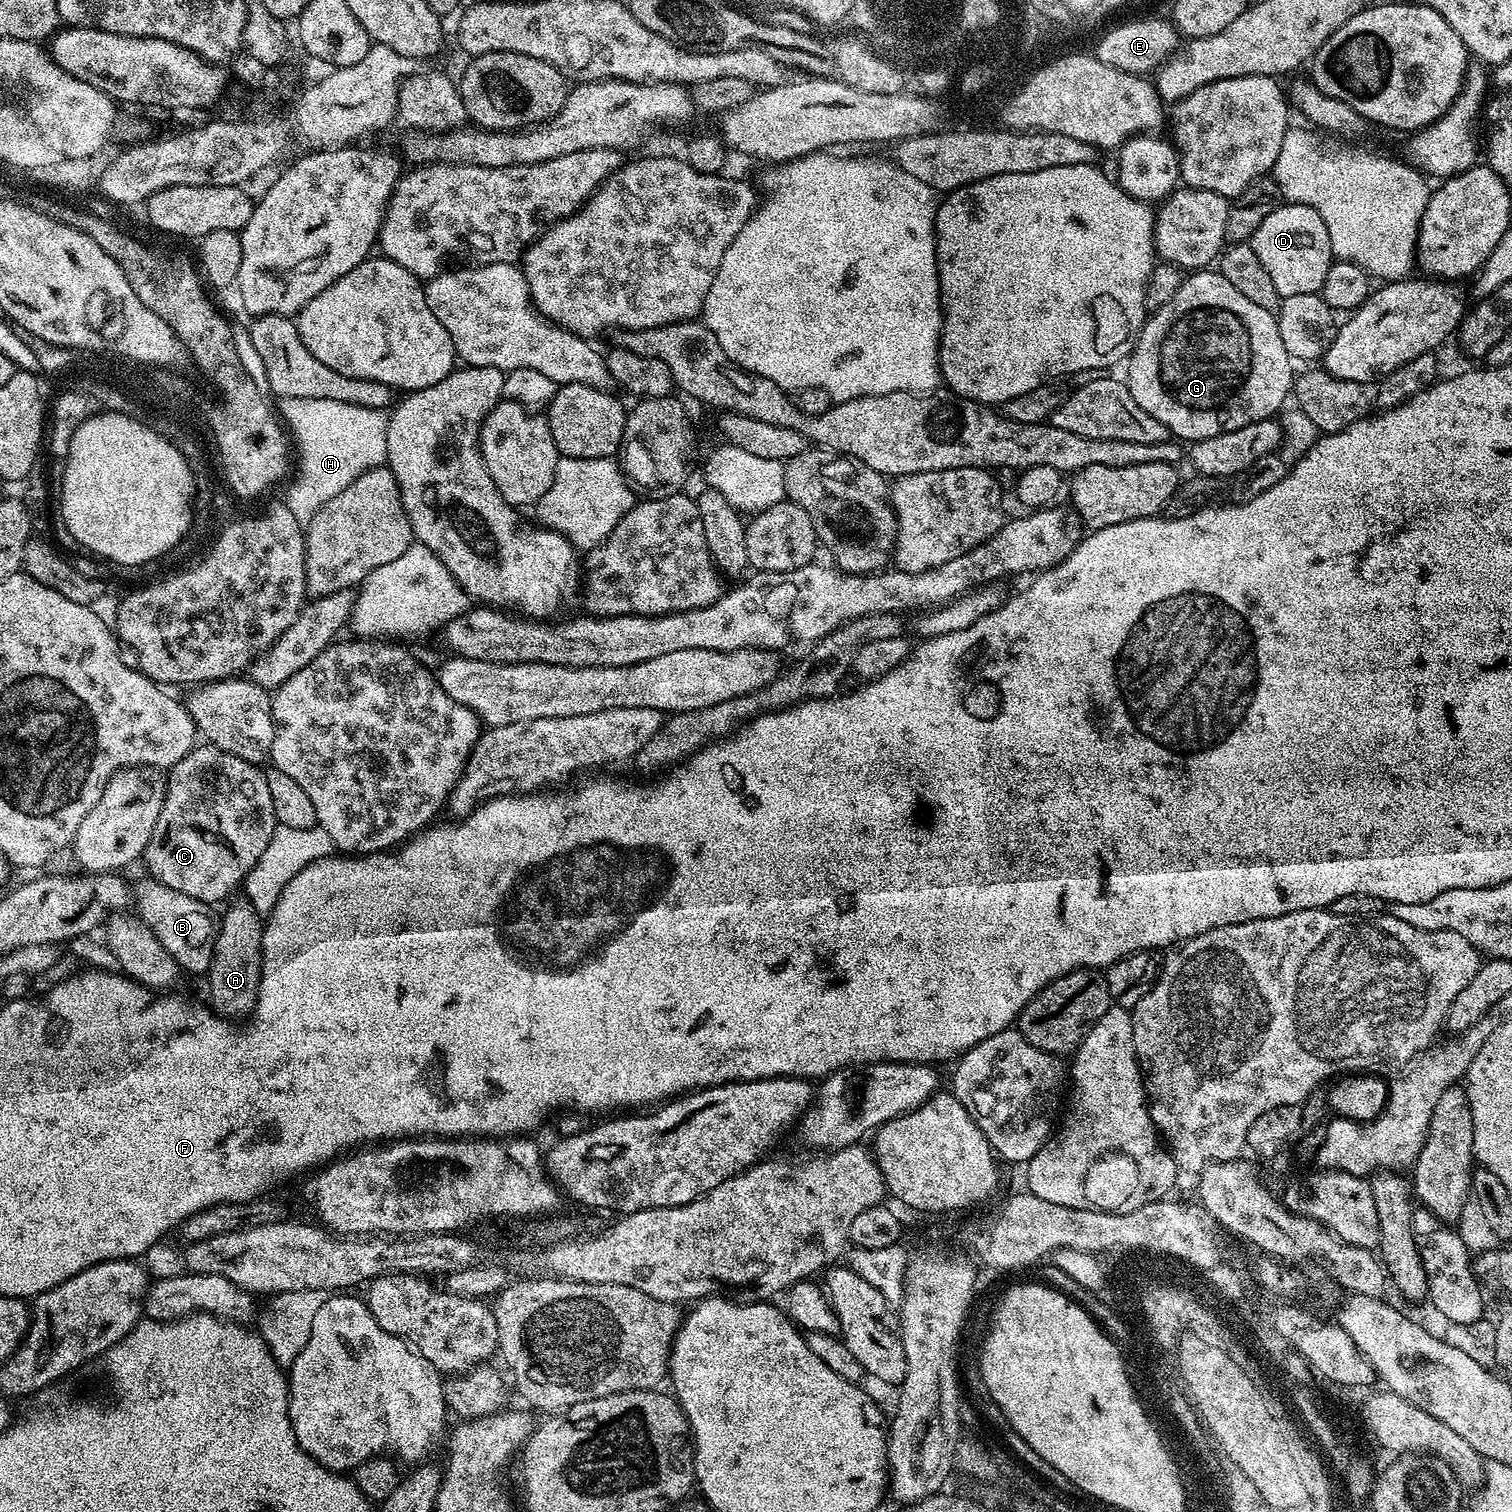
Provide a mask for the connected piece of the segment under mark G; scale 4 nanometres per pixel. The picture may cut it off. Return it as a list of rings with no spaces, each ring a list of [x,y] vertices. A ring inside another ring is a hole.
[[[1219,270],[1193,271],[1178,294],[1145,319],[1126,367],[1126,383],[1130,394],[1134,394],[1134,402],[1146,414],[1154,414],[1173,437],[1181,436],[1176,438],[1187,442],[1214,438],[1214,434],[1273,419],[1275,412],[1285,407],[1284,399],[1289,399],[1294,388],[1294,361],[1282,344],[1277,317],[1234,290]]]

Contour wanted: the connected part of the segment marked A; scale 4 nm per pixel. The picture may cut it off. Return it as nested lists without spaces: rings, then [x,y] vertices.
[[[231,904],[227,905],[229,908],[225,910],[224,917],[221,915],[218,920],[214,958],[207,970],[206,980],[208,992],[212,995],[212,1011],[229,1022],[240,1022],[251,1017],[260,994],[264,965],[264,924],[261,913],[255,912],[251,904]]]

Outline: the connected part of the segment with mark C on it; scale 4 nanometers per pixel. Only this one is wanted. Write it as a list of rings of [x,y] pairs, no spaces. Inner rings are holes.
[[[207,742],[192,747],[170,769],[167,777],[162,814],[158,814],[158,822],[154,822],[150,842],[142,857],[143,863],[148,863],[147,875],[170,886],[170,890],[190,894],[190,898],[198,898],[198,902],[209,906],[216,906],[219,900],[227,901],[227,896],[243,885],[258,858],[262,858],[277,826],[270,786],[266,786],[266,775],[260,771],[257,765],[226,754],[226,750]]]

